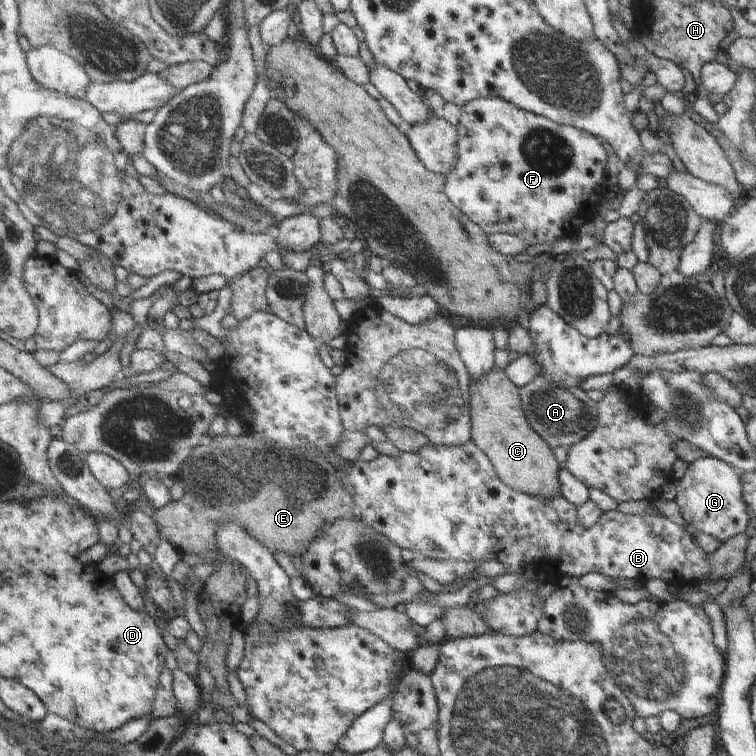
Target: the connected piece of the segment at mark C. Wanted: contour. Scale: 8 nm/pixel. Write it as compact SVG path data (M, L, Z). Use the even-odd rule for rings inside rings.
M496 368L494 372L481 378L479 381L471 381L470 390L473 392L473 441L493 464L500 480L512 490L524 492L524 494L549 499L551 495L560 494L559 474L562 465L557 463L557 456L549 444L529 425L527 415L524 414L523 404L520 398L520 388L508 378L505 370Z

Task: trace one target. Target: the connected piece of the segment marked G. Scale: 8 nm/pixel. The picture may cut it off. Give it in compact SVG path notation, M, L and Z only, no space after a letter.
M707 456L687 463L684 474L675 479L673 500L687 525L712 536L719 543L745 533L748 515L740 496L738 472L721 460Z

